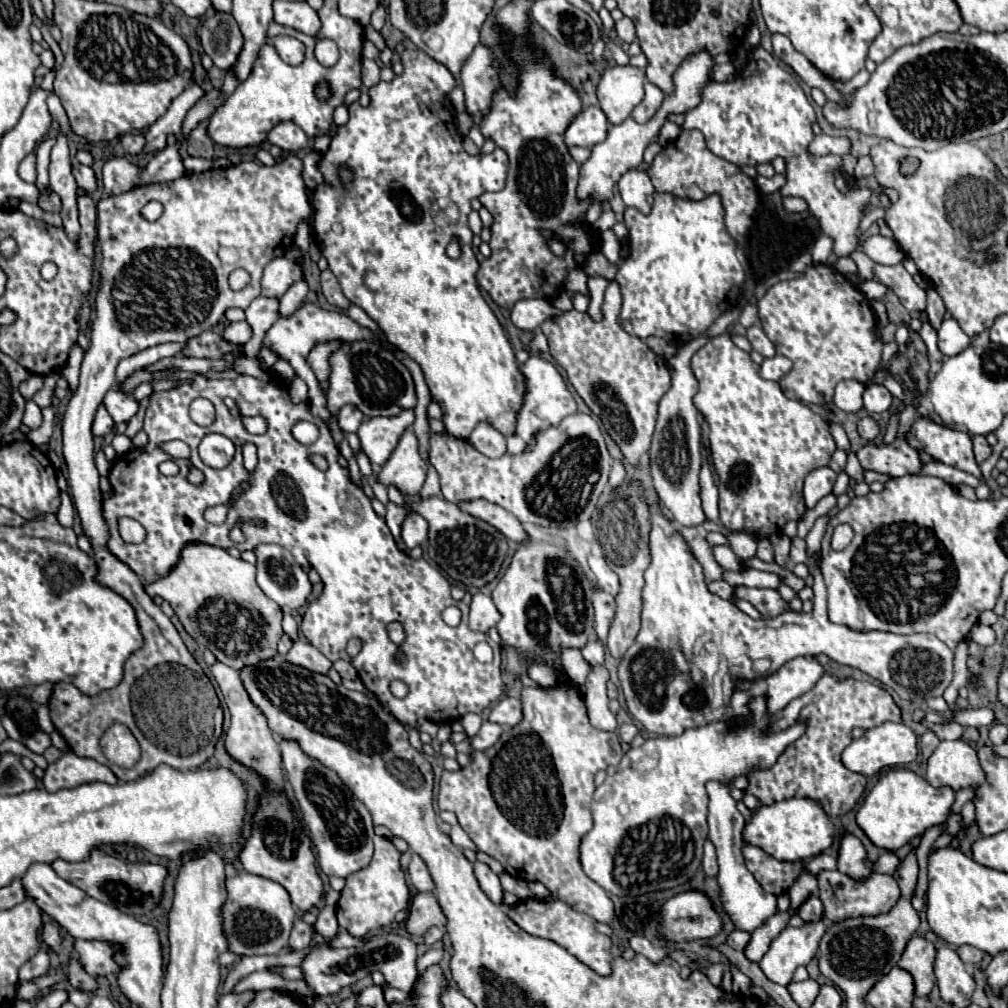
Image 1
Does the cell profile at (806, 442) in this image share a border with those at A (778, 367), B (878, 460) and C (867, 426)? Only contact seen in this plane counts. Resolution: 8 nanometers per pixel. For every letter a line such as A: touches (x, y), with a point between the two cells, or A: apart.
A: touches (764, 377)
B: apart
C: apart

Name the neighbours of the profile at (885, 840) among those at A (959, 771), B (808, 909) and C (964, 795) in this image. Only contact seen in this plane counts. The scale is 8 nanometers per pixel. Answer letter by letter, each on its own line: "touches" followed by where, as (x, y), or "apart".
A: touches (937, 786)
B: apart
C: touches (953, 802)

